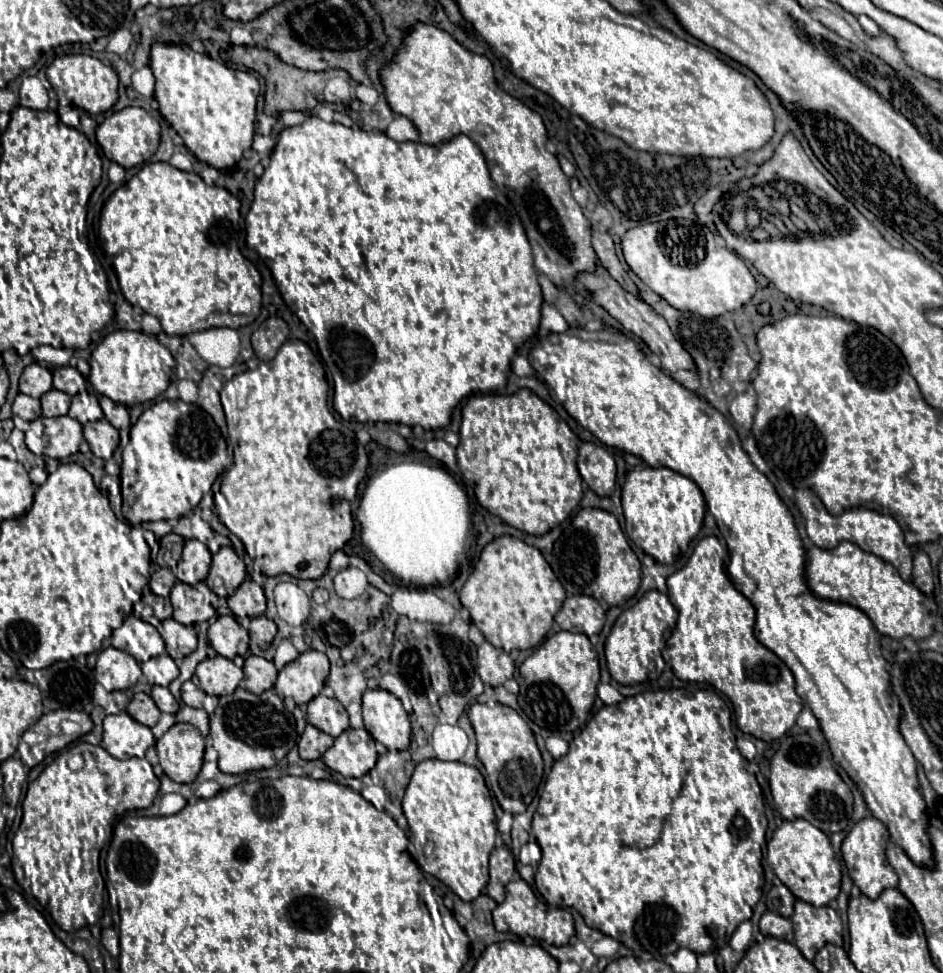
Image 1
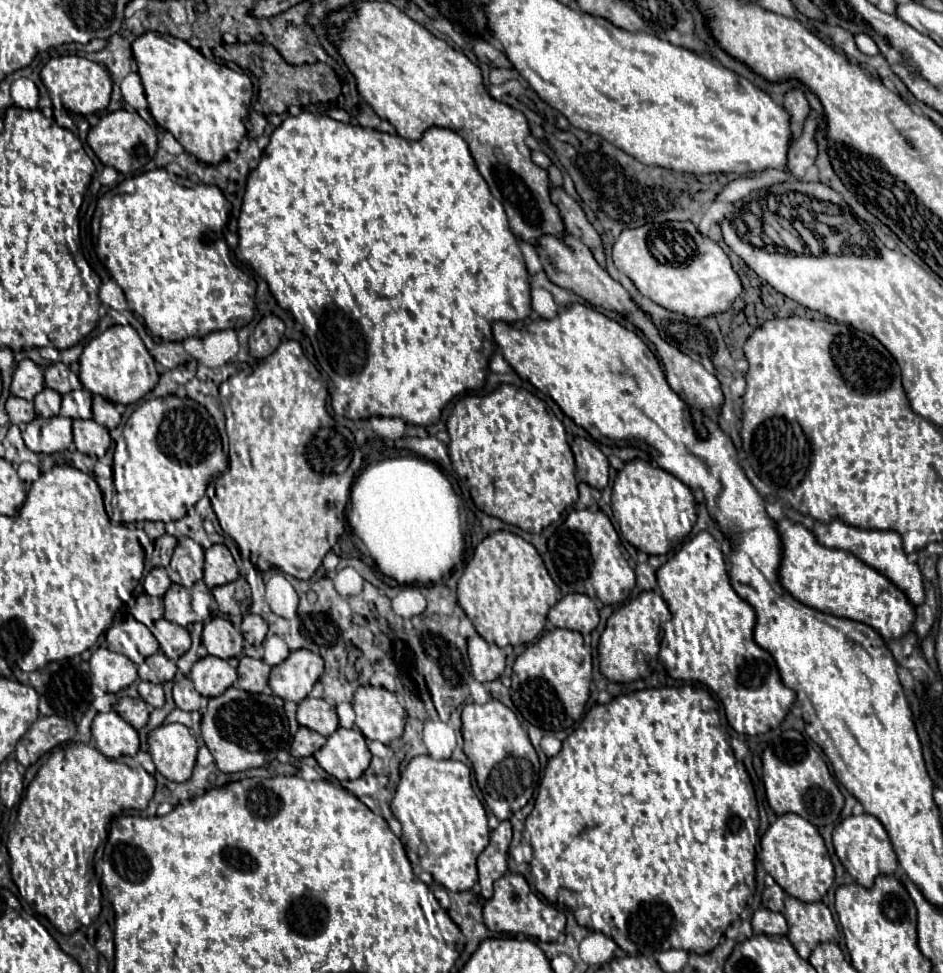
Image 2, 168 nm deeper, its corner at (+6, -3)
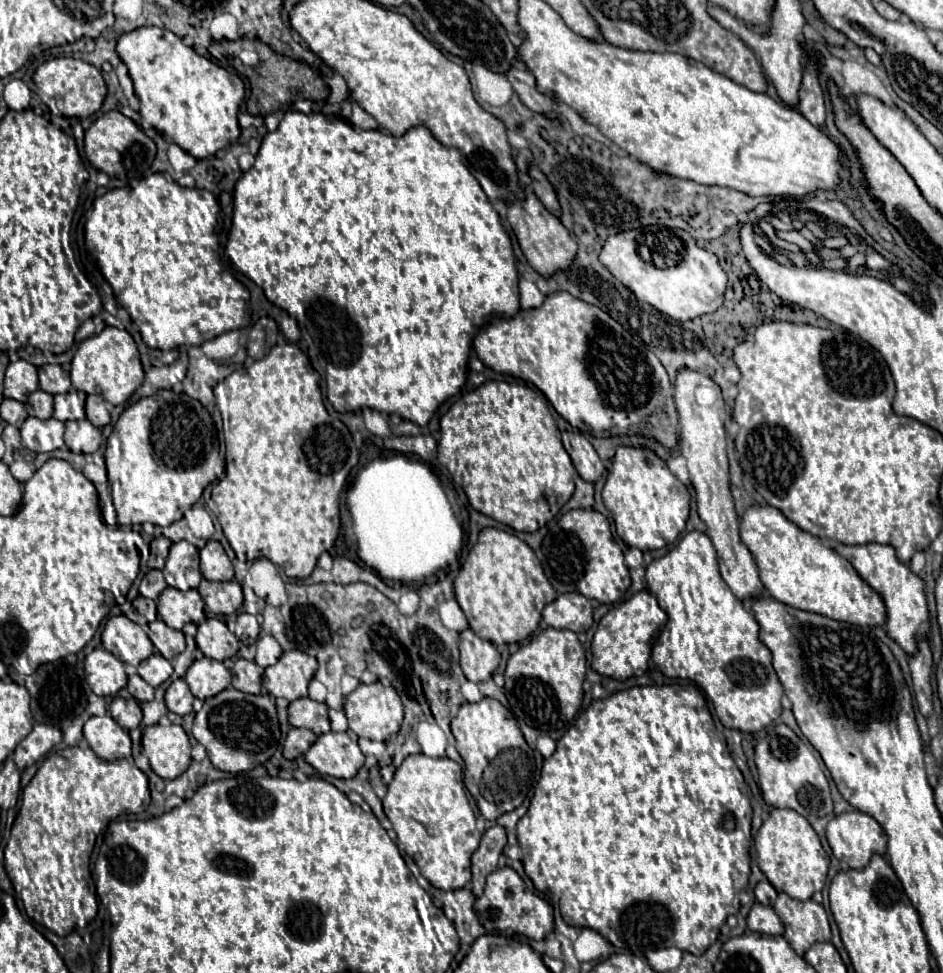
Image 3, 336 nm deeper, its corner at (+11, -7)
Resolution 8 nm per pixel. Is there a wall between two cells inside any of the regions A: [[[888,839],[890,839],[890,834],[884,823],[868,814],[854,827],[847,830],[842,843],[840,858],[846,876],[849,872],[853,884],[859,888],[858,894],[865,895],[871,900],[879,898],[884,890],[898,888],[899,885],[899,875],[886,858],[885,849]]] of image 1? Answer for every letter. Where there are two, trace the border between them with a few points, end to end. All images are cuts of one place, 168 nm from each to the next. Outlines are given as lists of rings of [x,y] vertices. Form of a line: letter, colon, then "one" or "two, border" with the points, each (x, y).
A: one

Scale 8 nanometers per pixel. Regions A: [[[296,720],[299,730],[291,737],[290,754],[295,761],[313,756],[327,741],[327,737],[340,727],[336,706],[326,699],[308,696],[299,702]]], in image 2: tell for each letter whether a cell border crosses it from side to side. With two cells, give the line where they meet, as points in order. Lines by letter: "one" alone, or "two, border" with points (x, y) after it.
A: two, border (300, 726), (316, 730), (326, 738)

